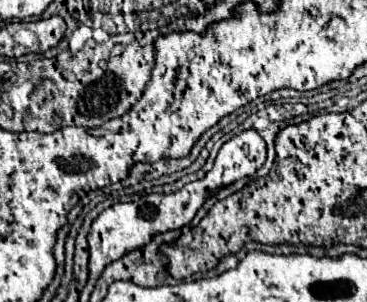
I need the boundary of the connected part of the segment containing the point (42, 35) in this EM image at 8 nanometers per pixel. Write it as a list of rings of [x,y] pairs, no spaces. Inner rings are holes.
[[[52,16],[46,22],[34,22],[24,26],[30,26],[30,32],[36,34],[36,44],[46,44],[46,46],[38,46],[38,48],[46,48],[46,52],[58,46],[66,32],[66,22],[60,16]]]

